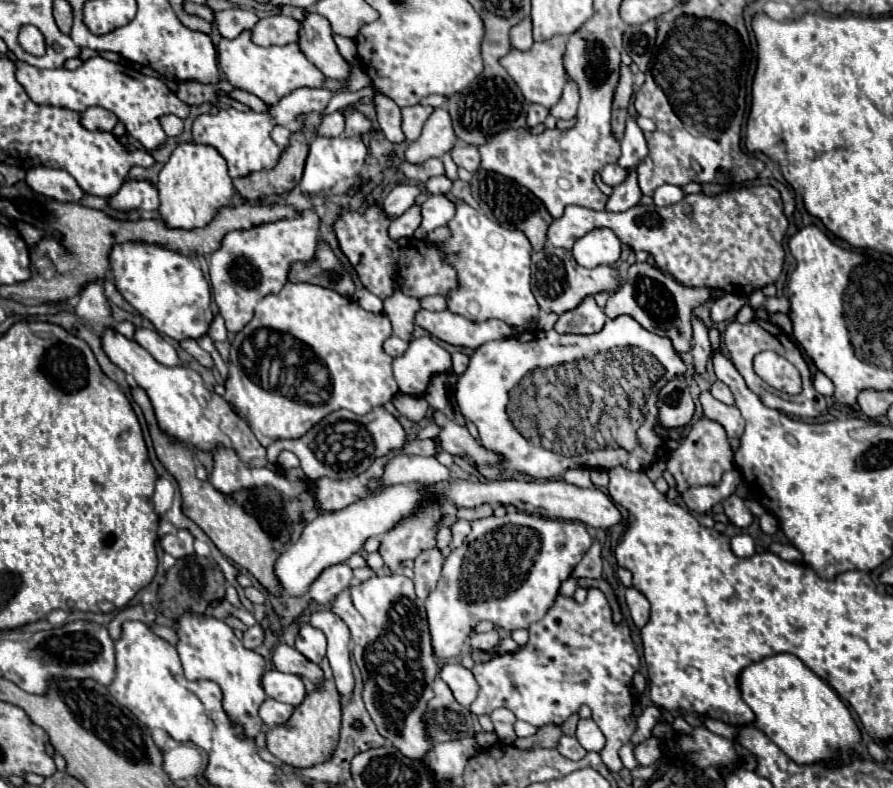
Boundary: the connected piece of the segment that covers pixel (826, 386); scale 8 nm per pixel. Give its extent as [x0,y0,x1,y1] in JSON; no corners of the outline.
[814,373,834,395]

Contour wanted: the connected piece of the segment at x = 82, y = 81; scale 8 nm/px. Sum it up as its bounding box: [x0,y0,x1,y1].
[14,57,190,151]

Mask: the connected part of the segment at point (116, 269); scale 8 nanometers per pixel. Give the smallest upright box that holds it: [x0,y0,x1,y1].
[110,243,212,341]

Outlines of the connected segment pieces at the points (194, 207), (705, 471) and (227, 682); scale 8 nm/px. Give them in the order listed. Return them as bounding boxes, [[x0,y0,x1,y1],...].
[[156,145,236,231],[668,417,734,495],[176,611,266,739]]

